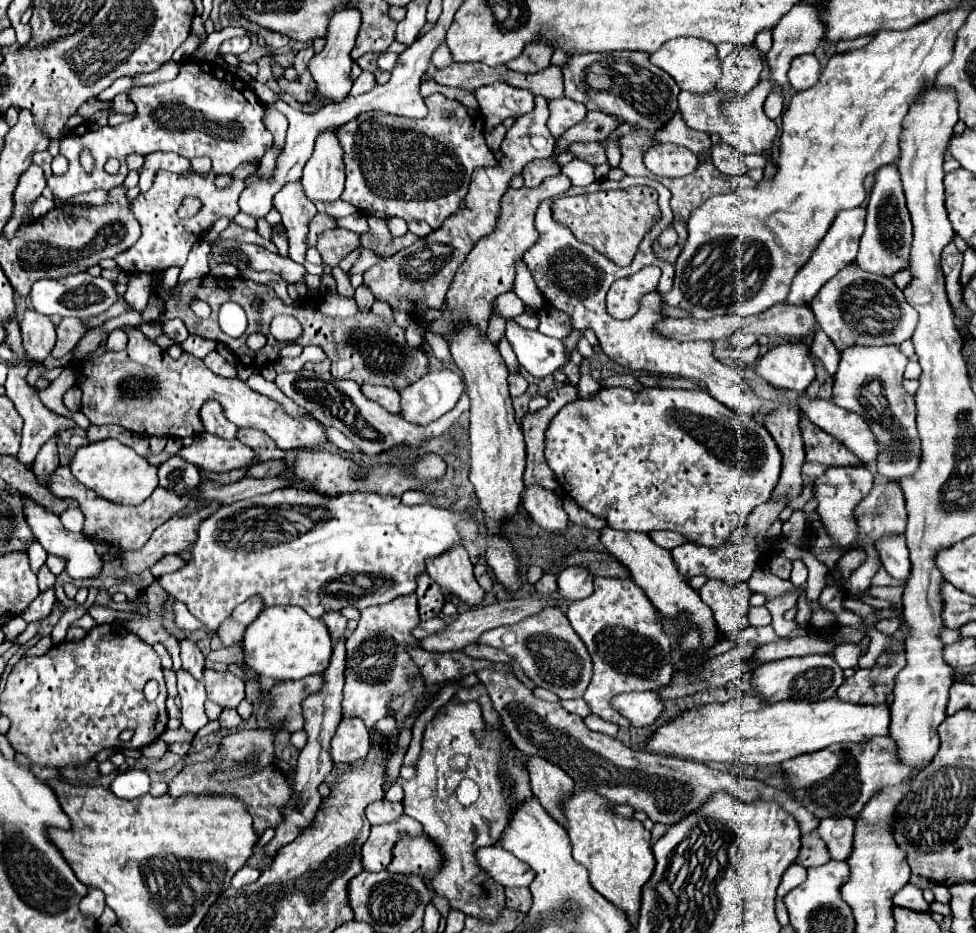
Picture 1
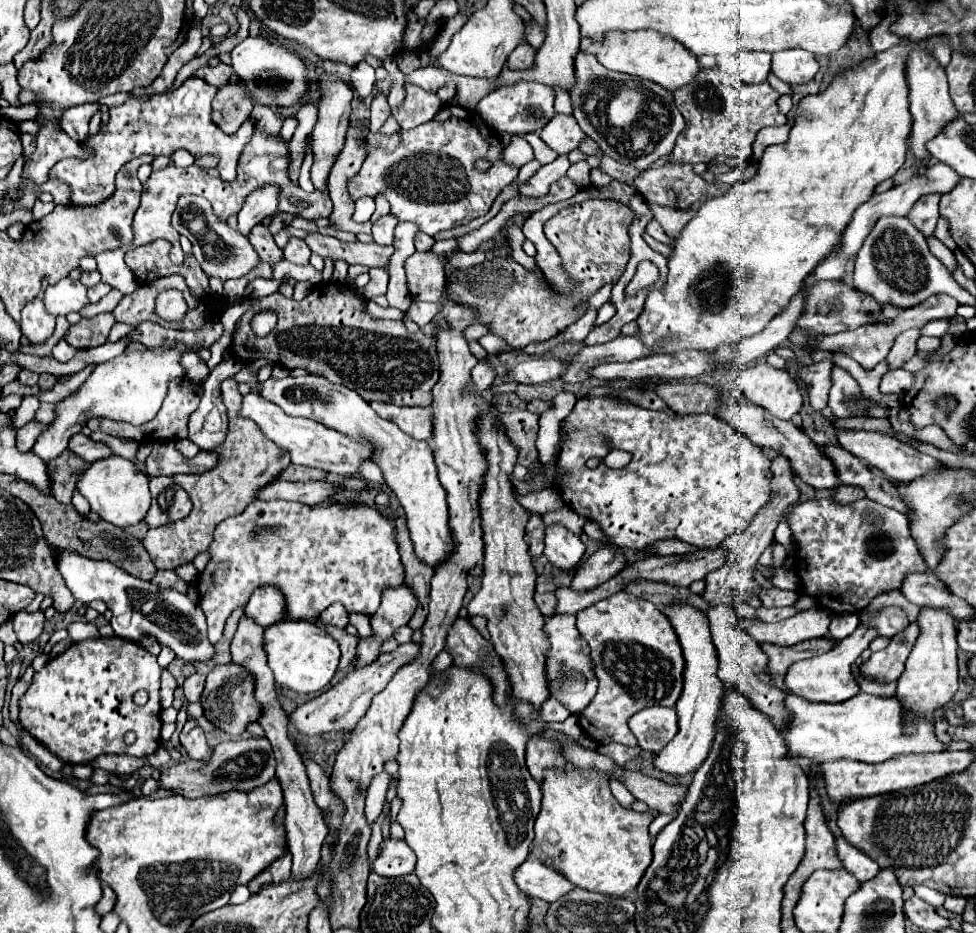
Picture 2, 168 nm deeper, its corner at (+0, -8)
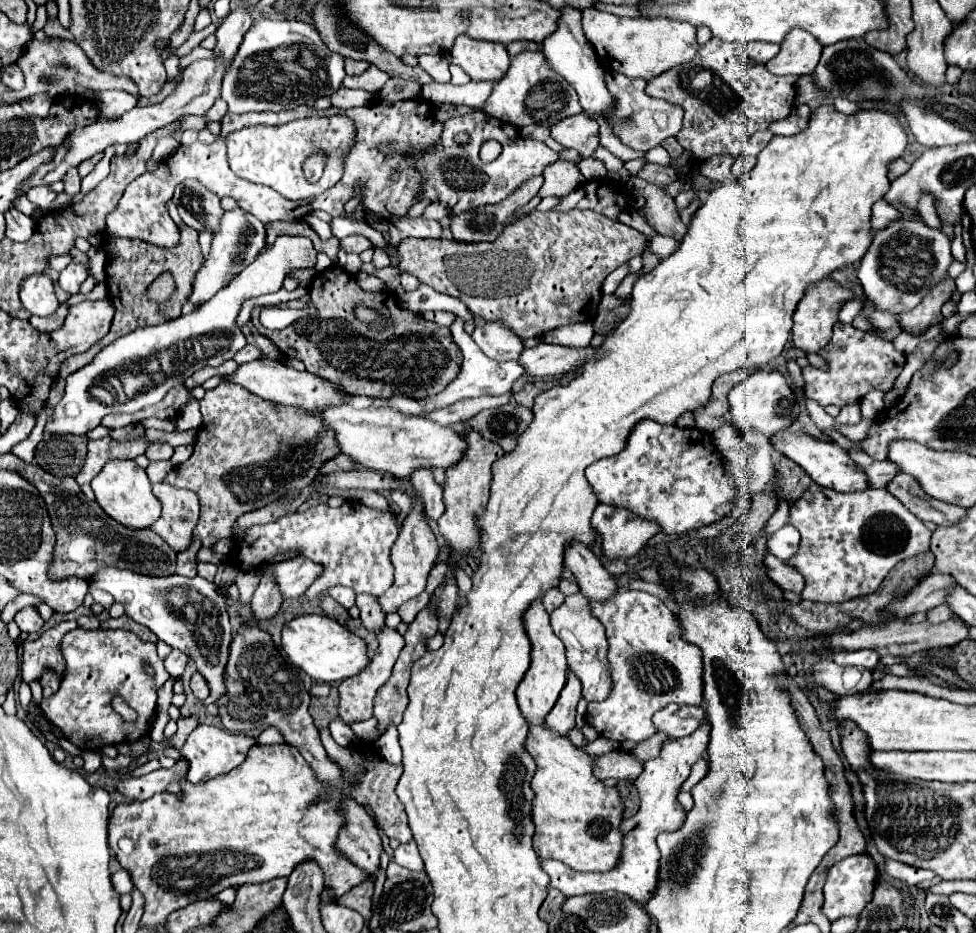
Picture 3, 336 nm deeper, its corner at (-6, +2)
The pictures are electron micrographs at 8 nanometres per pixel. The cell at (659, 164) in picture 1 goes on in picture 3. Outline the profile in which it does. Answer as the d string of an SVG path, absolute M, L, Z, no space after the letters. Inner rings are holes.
M710 38L698 48L694 60L662 72L646 84L646 94L676 102L684 110L684 124L676 140L686 152L692 152L698 162L716 154L738 158L754 132L766 130L776 120L788 118L794 106L798 78L770 74L764 64L750 62L746 52L736 52L736 48L742 48L742 44Z

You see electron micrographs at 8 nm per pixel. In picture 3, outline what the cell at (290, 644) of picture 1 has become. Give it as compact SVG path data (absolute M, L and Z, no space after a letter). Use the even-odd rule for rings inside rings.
M320 614L298 616L286 624L282 630L282 648L290 662L302 668L316 682L342 682L346 678L358 676L368 664L368 644L346 626Z

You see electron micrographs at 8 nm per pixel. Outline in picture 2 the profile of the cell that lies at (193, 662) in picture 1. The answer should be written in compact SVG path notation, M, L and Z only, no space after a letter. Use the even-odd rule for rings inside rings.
M192 674L184 680L182 688L184 688L184 694L188 698L188 702L198 702L200 700L200 694L204 690L204 676L202 674Z

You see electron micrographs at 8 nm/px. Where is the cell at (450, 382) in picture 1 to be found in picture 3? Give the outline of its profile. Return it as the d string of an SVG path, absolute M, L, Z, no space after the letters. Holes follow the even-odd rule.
M502 320L478 322L472 340L480 346L480 350L492 360L518 360L524 350L524 342L514 330L506 328Z

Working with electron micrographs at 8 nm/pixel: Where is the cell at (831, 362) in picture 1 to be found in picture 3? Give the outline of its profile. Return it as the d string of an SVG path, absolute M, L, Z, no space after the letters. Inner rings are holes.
M844 406L842 412L840 412L834 420L836 420L834 430L838 430L840 426L846 426L846 424L858 424L858 422L862 420L862 416L860 416L860 406Z

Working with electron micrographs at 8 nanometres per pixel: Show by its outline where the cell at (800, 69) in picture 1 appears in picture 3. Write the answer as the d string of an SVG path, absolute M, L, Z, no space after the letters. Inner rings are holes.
M790 30L780 44L780 52L766 64L772 74L812 74L820 60L822 46L806 30Z

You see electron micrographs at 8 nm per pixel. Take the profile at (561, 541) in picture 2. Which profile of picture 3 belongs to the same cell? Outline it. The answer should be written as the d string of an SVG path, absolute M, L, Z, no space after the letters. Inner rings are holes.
M574 542L566 548L564 566L576 576L582 594L592 602L606 602L618 592L616 578L610 576L592 550L580 542Z

